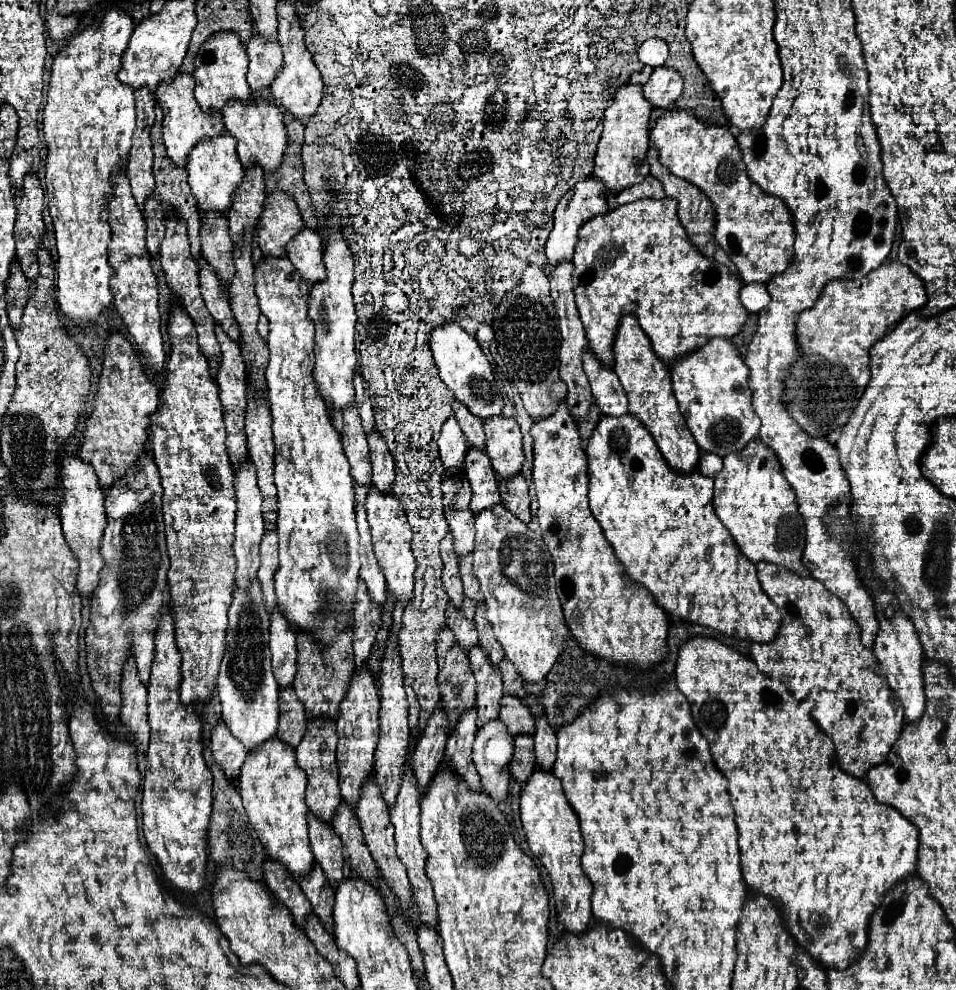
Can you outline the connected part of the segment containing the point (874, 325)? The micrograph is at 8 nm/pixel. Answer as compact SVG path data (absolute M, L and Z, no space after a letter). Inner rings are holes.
M900 261L882 263L860 279L830 281L816 305L806 309L796 321L802 359L792 367L784 393L784 401L788 403L794 421L806 433L818 437L828 437L842 427L868 385L870 347L900 319L926 305L926 301L924 283Z

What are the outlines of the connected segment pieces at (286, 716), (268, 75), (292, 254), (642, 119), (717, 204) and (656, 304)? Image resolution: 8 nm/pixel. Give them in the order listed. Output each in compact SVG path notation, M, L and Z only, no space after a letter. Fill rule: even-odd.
M292 687L280 691L280 725L276 737L296 749L304 737L306 731L306 715L304 705L298 701Z
M254 35L246 43L246 51L250 57L248 67L248 83L250 89L256 93L272 85L274 77L282 71L282 49L278 41L262 41L262 37Z
M304 227L298 233L298 237L294 237L294 241L290 241L286 251L288 251L288 259L294 263L294 267L306 281L310 281L310 283L324 281L326 269L324 269L324 261L322 261L322 257L324 257L322 241L316 231Z
M624 85L614 93L612 105L604 111L604 131L594 157L592 177L604 183L604 195L616 195L646 179L650 173L646 153L648 153L648 119L652 105L644 99L640 85Z
M666 111L650 131L650 141L658 149L658 161L680 179L696 185L714 205L714 239L734 261L744 283L768 283L774 273L782 273L794 255L792 213L782 199L762 193L744 169L736 137L728 127L704 125L690 111Z
M664 197L664 199L638 199L634 203L628 203L628 205L620 205L616 209L610 209L604 215L596 215L592 221L586 221L586 225L582 225L582 229L580 229L580 241L576 245L576 253L574 253L572 263L574 263L574 275L572 275L574 295L576 295L576 305L578 305L578 311L580 311L580 319L582 319L584 329L586 329L588 349L594 353L594 357L598 357L598 361L606 369L612 369L614 367L614 351L612 351L612 347L614 347L614 339L616 339L616 333L618 333L618 325L620 325L620 321L622 321L624 315L634 315L640 321L642 331L652 341L654 353L666 365L674 365L676 357L682 357L682 355L688 355L688 353L692 353L696 349L700 349L702 345L706 345L706 341L710 341L714 337L724 337L724 339L734 337L740 331L740 327L744 325L746 317L748 317L748 313L742 307L740 297L738 297L740 287L744 283L738 277L730 277L730 273L728 273L728 269L724 265L718 265L718 263L702 257L702 253L698 253L698 249L694 249L694 245L686 237L686 231L680 225L680 219L678 219L678 213L676 213L676 203L670 197Z

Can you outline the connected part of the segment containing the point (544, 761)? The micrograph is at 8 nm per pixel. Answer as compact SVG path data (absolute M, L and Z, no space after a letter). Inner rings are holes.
M542 717L536 719L534 753L536 753L536 765L544 771L550 771L556 761L556 733Z

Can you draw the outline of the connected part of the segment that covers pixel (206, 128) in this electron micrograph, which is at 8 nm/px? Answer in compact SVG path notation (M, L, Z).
M178 73L176 81L170 81L170 85L162 85L162 89L158 89L158 103L164 109L162 139L168 151L168 159L178 167L186 167L188 155L196 143L224 133L222 121L210 121L210 117L206 117L206 113L198 109L198 103L194 101L194 77Z

